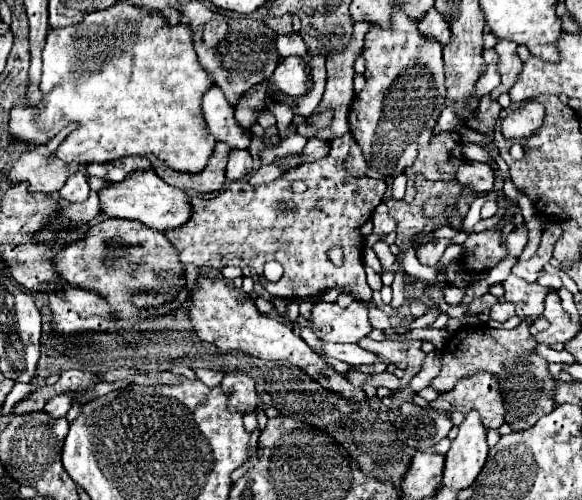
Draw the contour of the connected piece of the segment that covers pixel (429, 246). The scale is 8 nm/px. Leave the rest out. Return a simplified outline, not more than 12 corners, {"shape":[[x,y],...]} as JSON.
{"shape":[[445,238],[419,246],[419,262],[435,266],[451,240]]}

